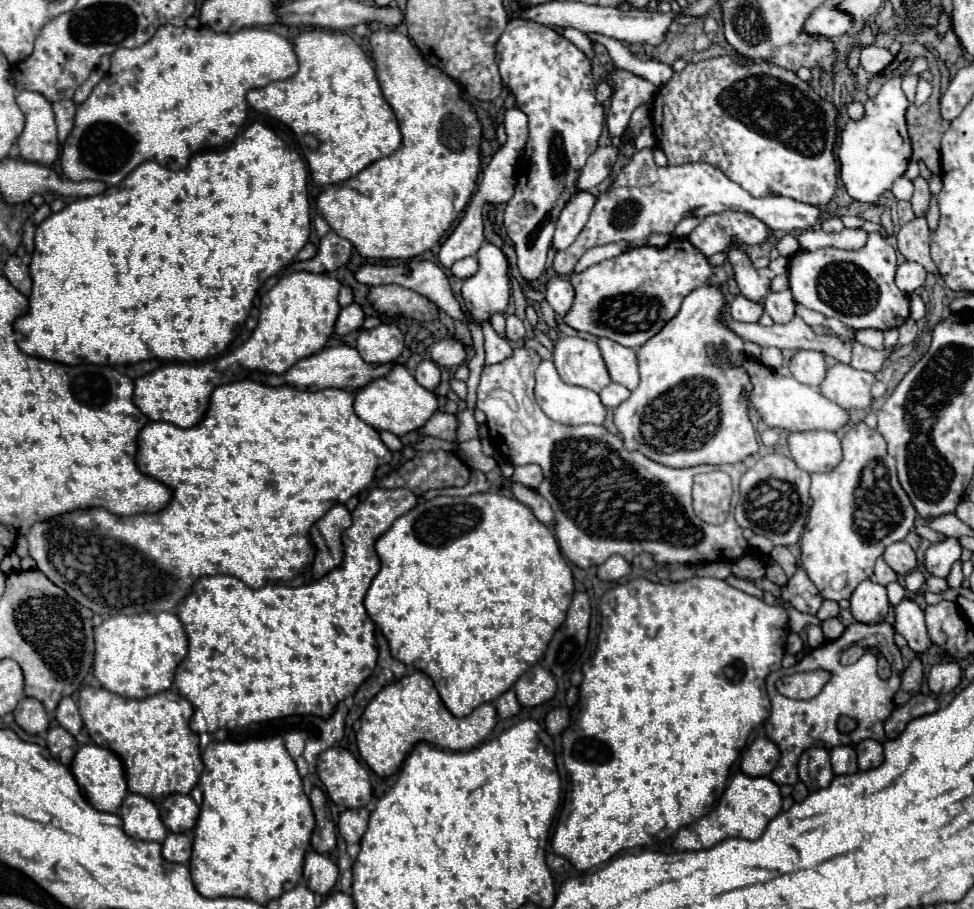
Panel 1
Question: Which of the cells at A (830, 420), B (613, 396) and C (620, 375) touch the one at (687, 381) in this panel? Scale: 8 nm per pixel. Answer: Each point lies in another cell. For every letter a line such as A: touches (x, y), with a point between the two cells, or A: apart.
A: touches (749, 379)
B: touches (622, 401)
C: touches (638, 369)

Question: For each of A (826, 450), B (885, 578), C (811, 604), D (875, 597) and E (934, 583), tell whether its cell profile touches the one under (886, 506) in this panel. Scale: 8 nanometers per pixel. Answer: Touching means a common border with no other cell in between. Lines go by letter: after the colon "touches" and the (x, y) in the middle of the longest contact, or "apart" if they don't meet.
A: touches (836, 465)
B: touches (874, 565)
C: touches (812, 582)
D: touches (857, 586)
E: apart

